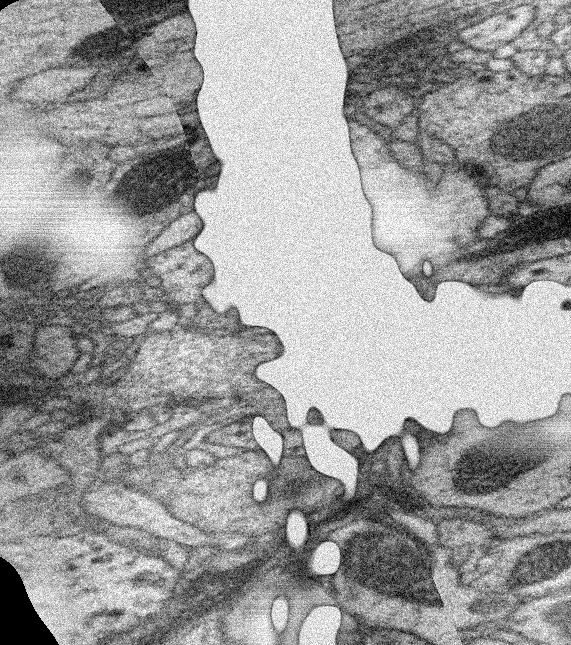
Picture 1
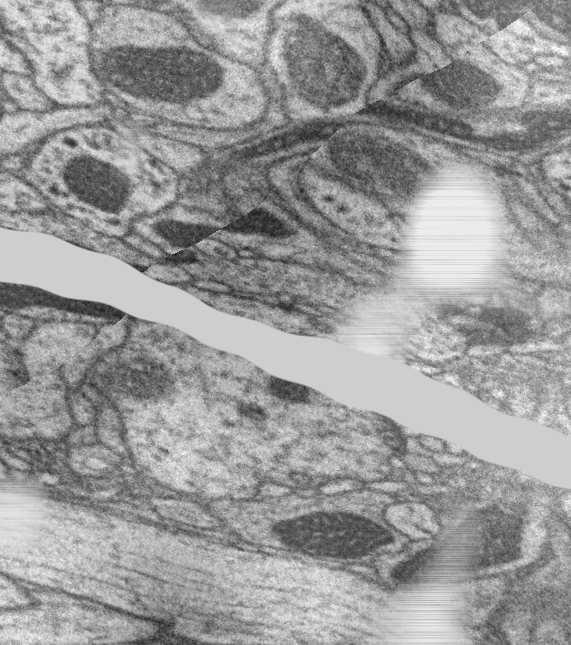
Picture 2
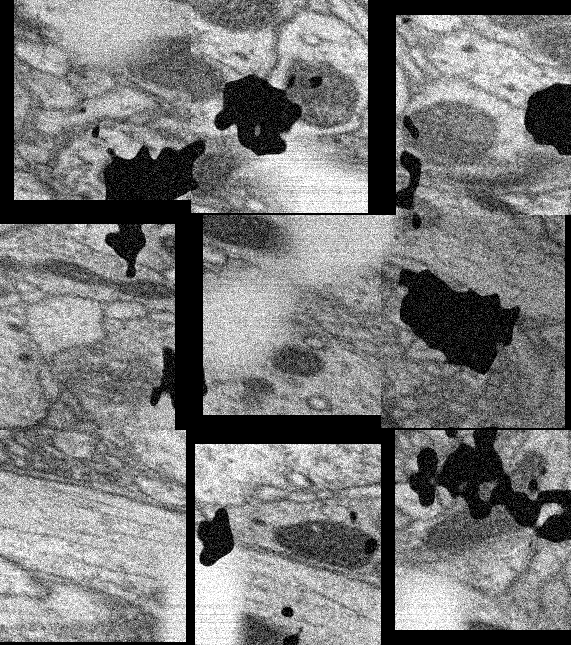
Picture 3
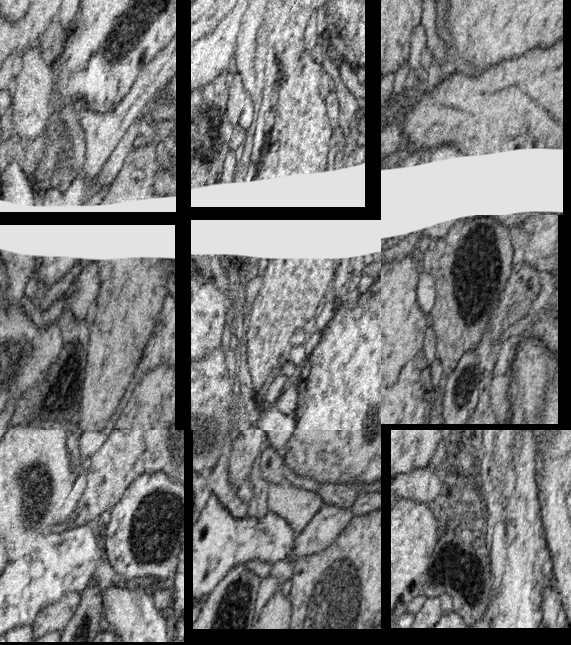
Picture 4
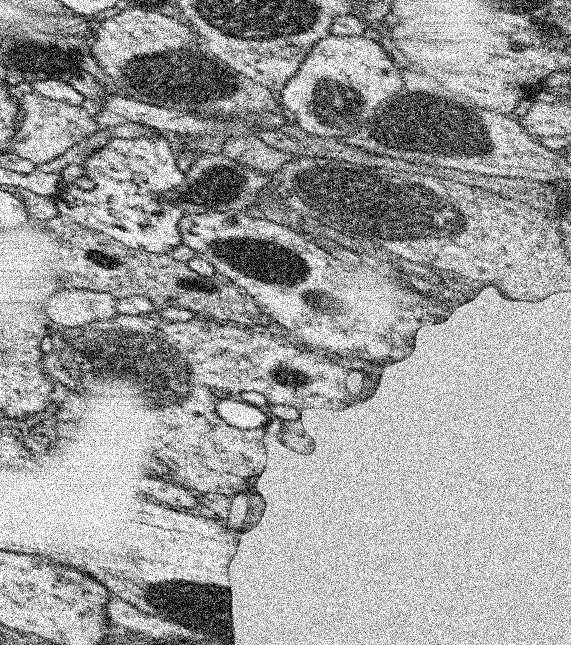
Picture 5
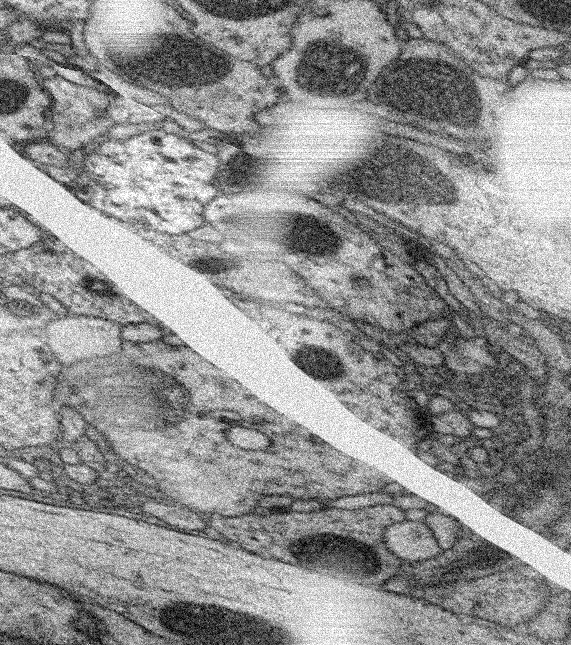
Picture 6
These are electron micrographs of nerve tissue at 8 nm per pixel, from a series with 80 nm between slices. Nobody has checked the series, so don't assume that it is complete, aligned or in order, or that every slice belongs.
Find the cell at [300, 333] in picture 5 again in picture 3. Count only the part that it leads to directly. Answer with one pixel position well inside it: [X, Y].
[242, 228]

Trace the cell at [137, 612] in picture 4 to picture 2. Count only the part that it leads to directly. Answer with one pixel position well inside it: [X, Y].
[16, 133]

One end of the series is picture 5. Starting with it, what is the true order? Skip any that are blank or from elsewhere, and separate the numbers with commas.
5, 6, 3, 2, 1, 4

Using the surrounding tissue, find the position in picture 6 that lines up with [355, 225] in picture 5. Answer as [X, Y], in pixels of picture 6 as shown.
[357, 187]

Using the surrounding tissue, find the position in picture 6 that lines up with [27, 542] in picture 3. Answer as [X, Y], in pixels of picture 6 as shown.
[41, 565]

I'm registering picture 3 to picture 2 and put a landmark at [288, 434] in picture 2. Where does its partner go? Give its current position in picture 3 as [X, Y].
[292, 405]

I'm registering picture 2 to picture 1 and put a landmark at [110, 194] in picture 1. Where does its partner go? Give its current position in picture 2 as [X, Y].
[380, 545]

